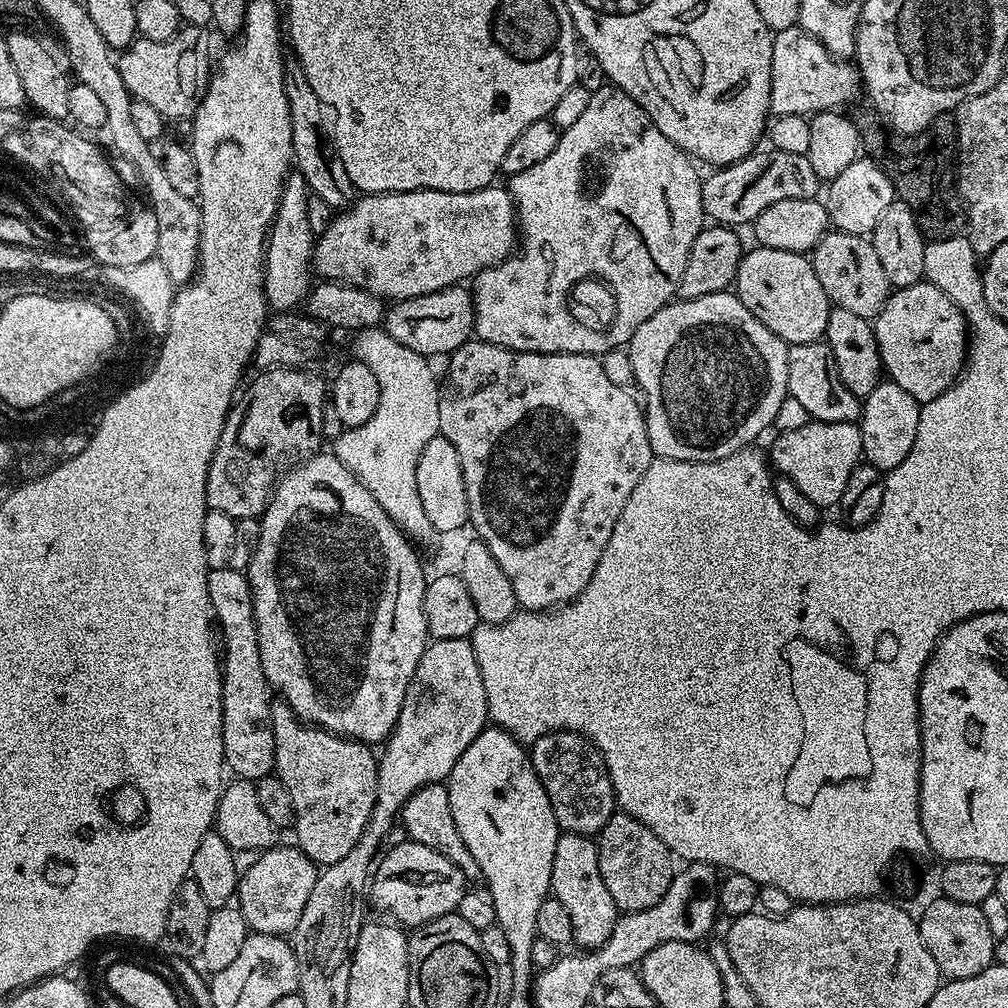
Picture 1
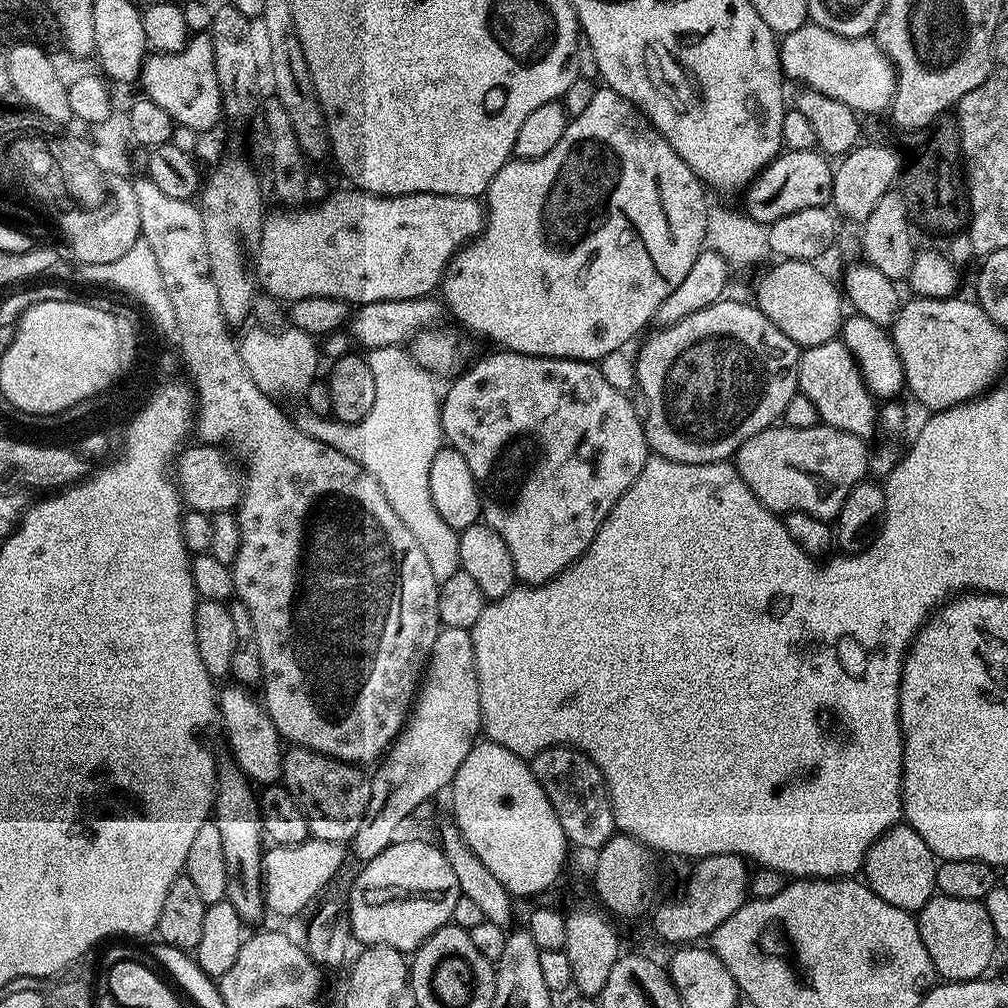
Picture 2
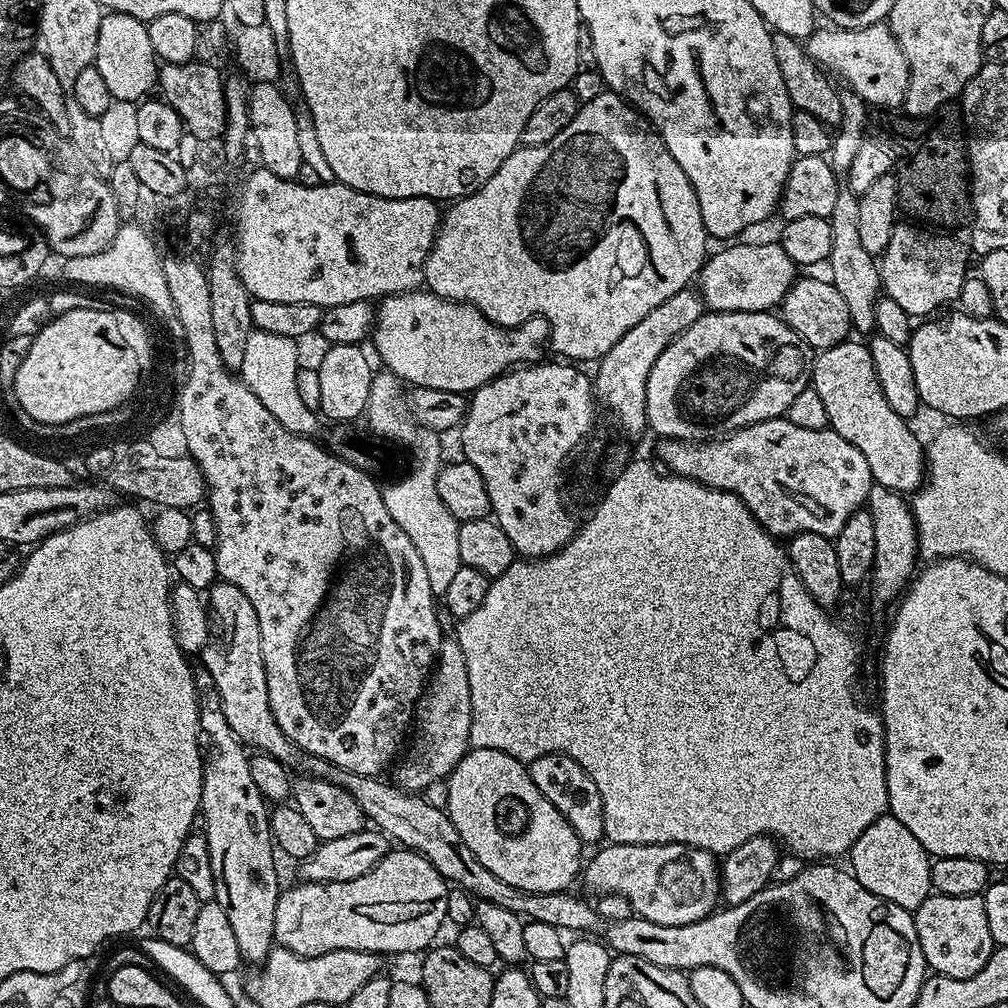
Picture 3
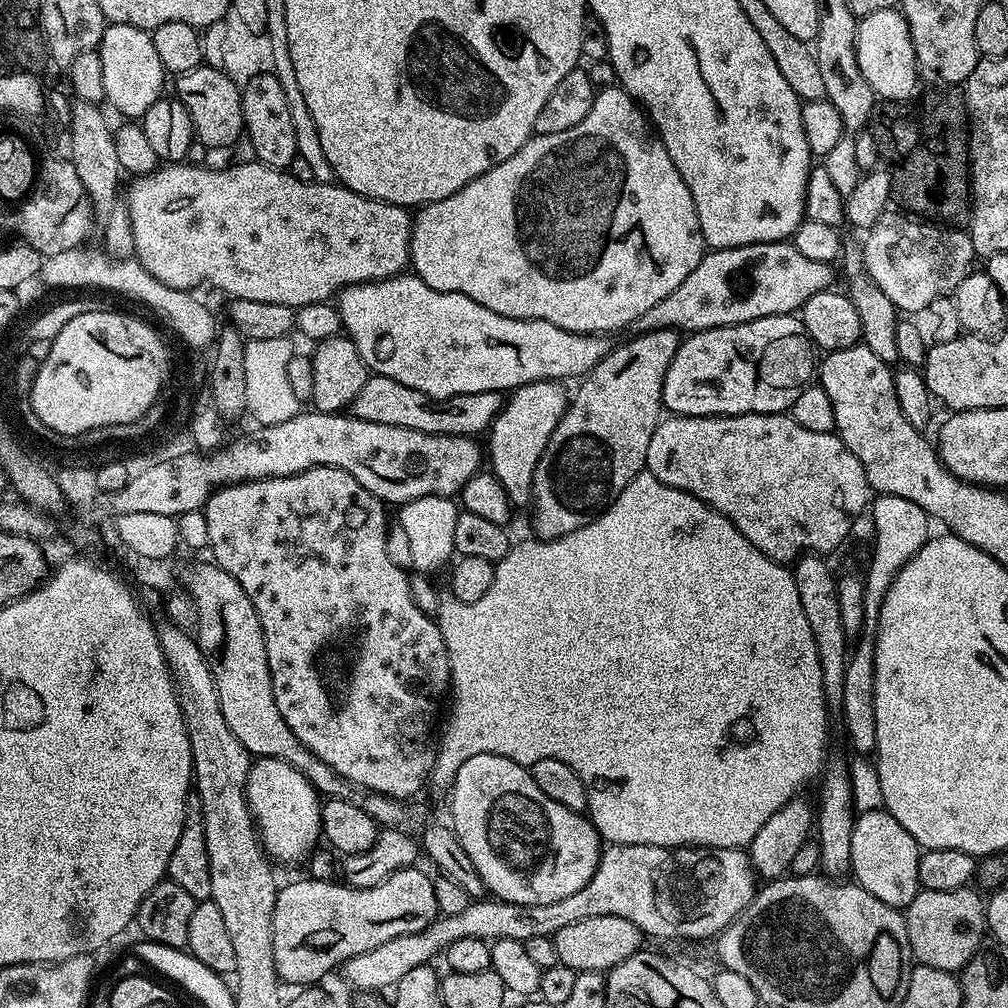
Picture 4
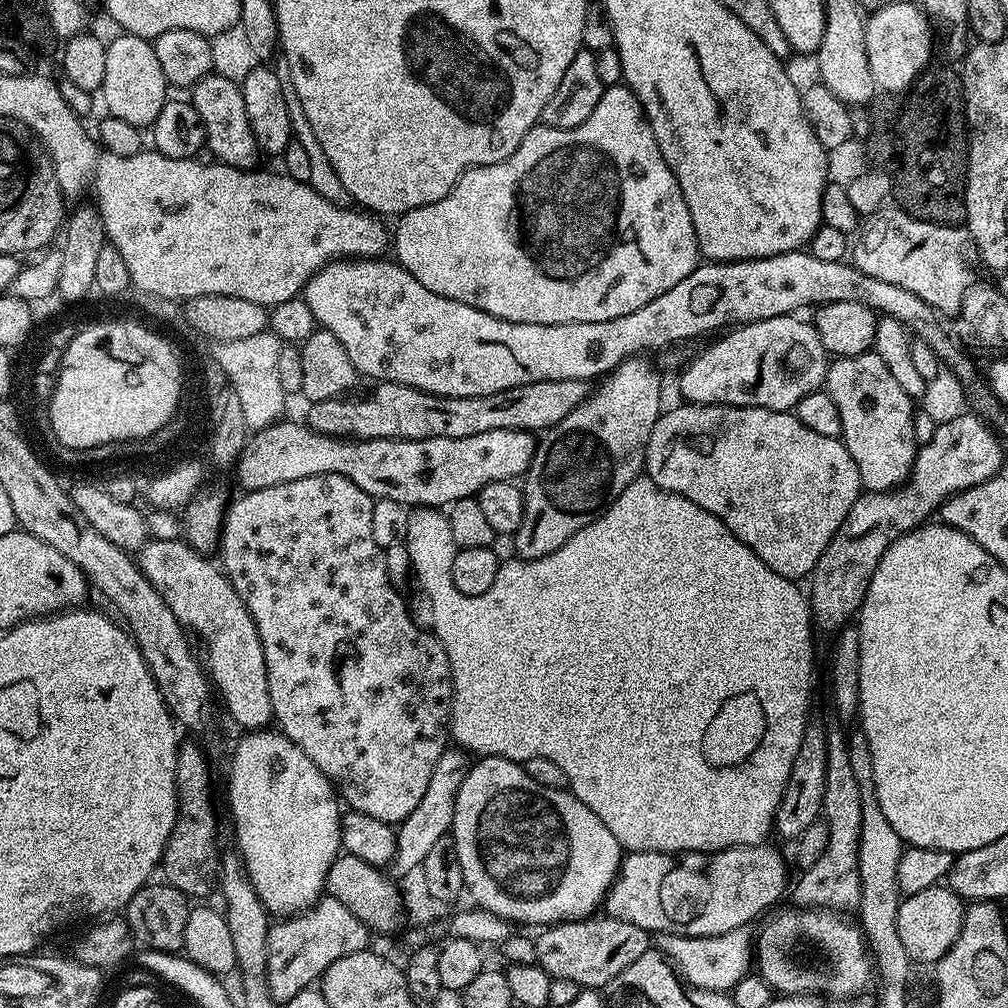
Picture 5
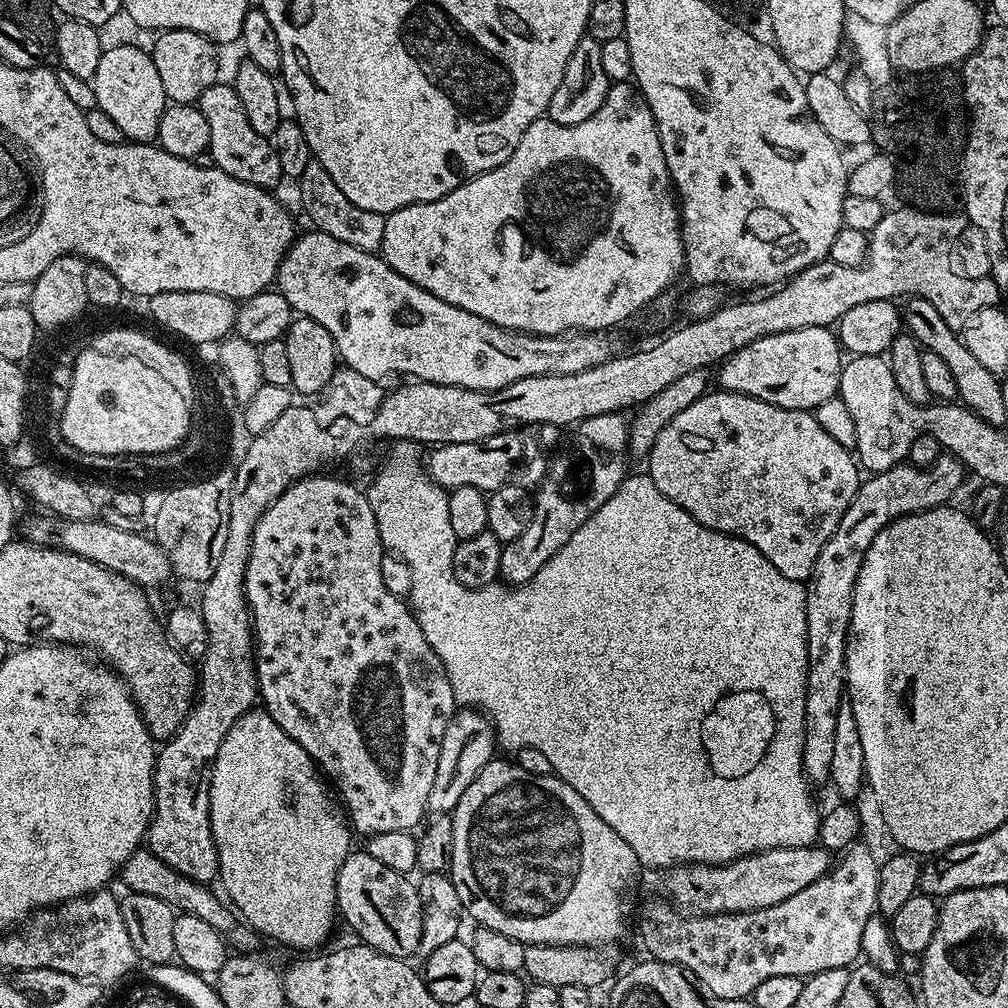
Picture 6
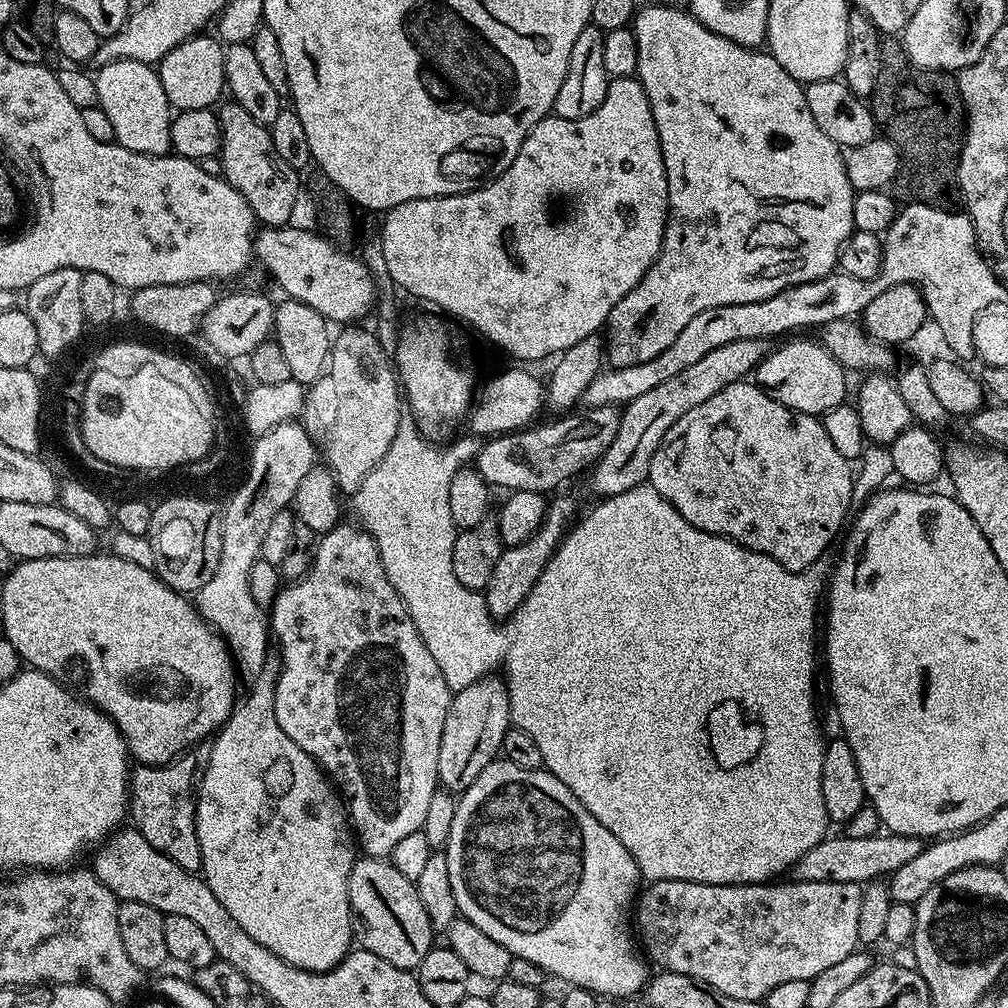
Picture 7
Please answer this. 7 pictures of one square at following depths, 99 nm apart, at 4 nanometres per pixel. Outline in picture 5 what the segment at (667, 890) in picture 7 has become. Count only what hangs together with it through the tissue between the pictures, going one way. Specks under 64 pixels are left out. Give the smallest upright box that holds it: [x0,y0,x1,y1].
[654,726,862,993]

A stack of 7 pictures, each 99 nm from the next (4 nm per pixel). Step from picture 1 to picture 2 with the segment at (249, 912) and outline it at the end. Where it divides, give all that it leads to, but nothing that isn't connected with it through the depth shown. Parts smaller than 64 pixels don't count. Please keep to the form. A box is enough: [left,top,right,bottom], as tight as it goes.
[264,840,345,916]

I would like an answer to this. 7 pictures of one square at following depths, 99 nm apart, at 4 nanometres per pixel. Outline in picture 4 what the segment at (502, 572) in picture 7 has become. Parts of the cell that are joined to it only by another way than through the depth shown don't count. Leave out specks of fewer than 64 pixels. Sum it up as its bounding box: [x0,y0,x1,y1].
[530,328,682,540]

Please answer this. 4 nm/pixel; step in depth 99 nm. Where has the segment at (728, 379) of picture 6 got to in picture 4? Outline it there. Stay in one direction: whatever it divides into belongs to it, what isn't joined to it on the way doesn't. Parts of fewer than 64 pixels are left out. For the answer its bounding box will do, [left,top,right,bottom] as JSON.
[663,315,818,416]

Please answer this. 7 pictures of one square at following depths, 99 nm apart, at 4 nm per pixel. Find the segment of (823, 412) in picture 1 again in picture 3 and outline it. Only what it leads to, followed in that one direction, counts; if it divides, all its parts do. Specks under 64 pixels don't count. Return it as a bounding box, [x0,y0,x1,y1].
[810,338,926,494]

